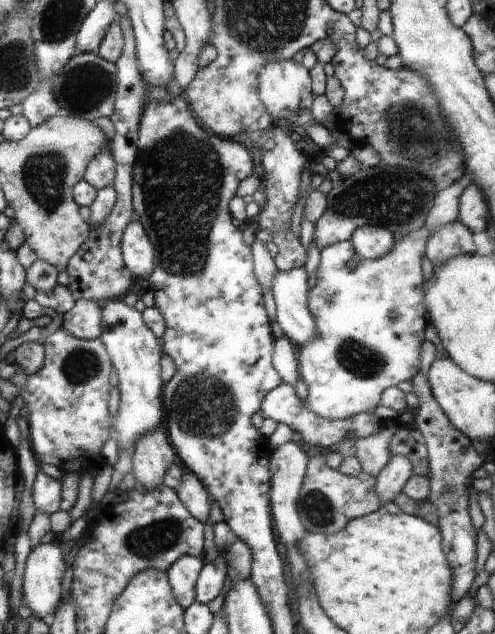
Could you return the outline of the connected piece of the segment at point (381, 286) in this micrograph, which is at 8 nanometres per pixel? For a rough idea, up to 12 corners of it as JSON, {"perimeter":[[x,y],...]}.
{"perimeter":[[463,177],[388,255],[320,251],[305,403],[337,421],[413,380],[425,241]]}

